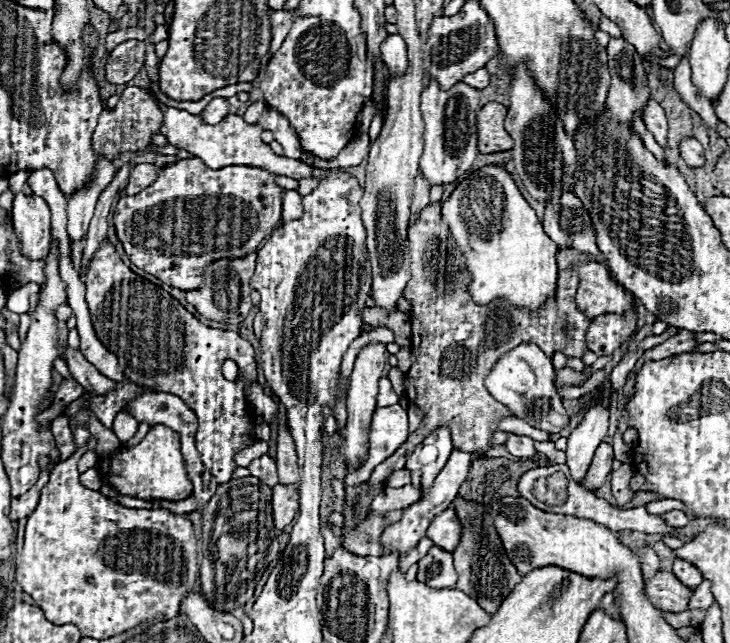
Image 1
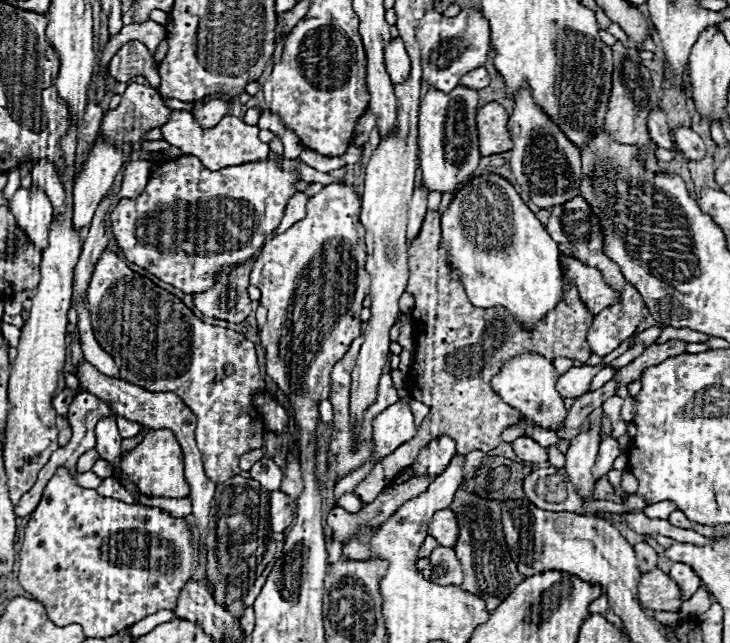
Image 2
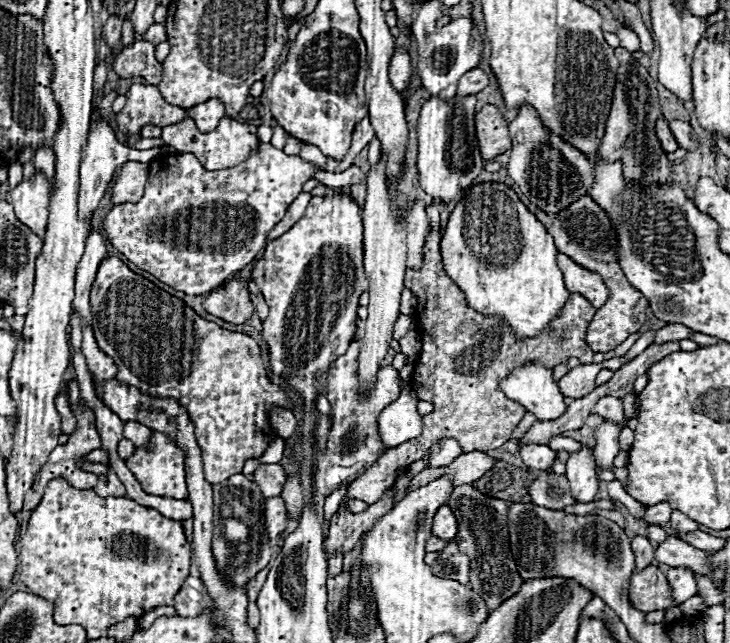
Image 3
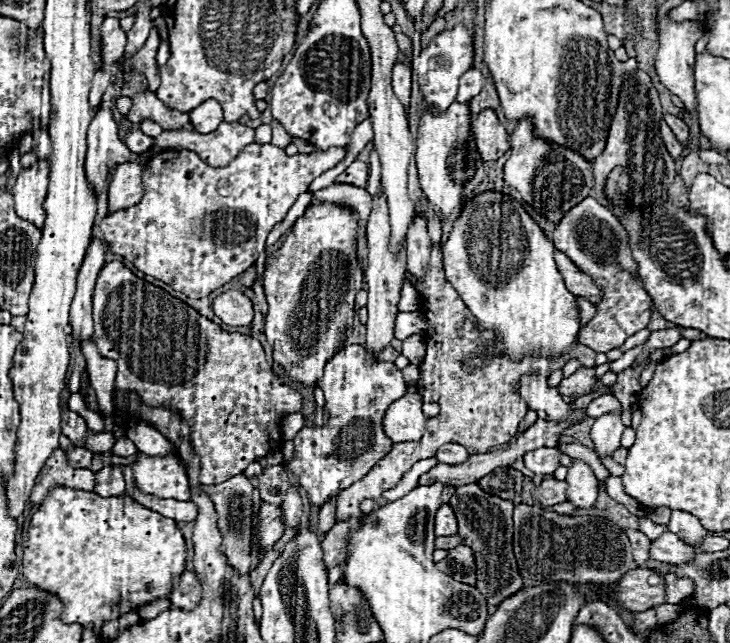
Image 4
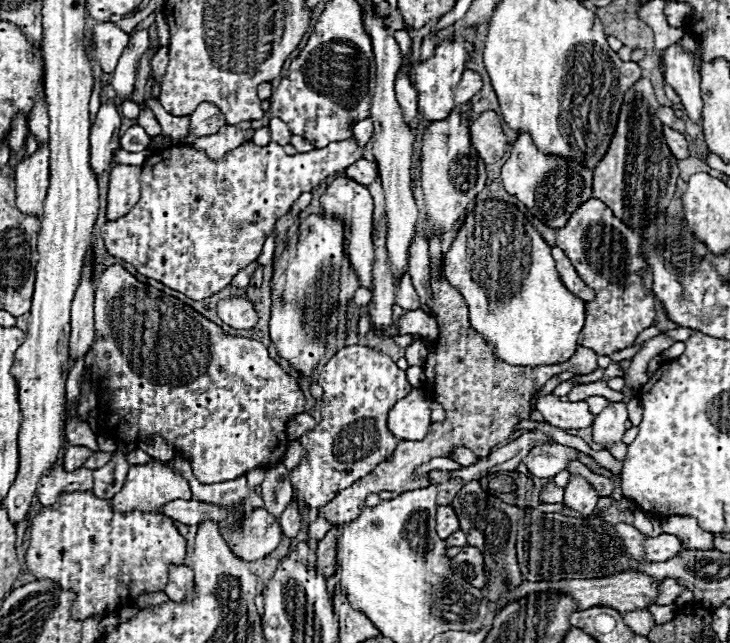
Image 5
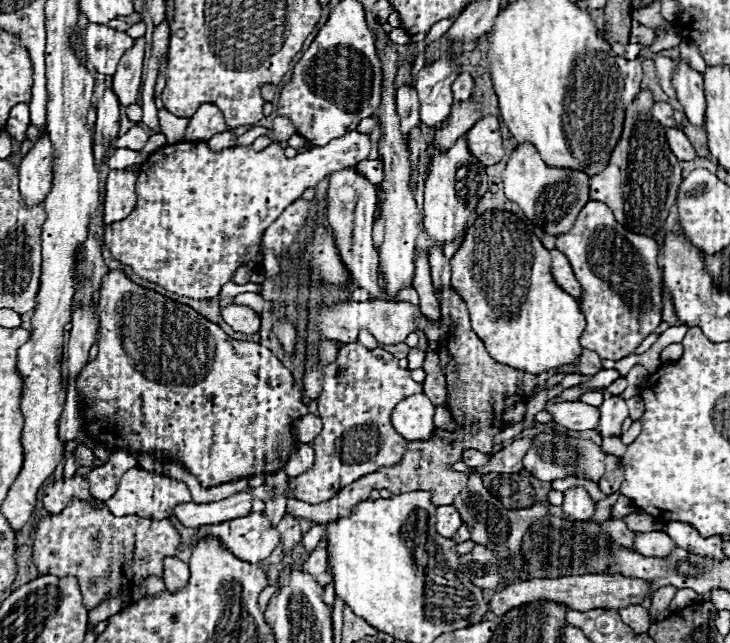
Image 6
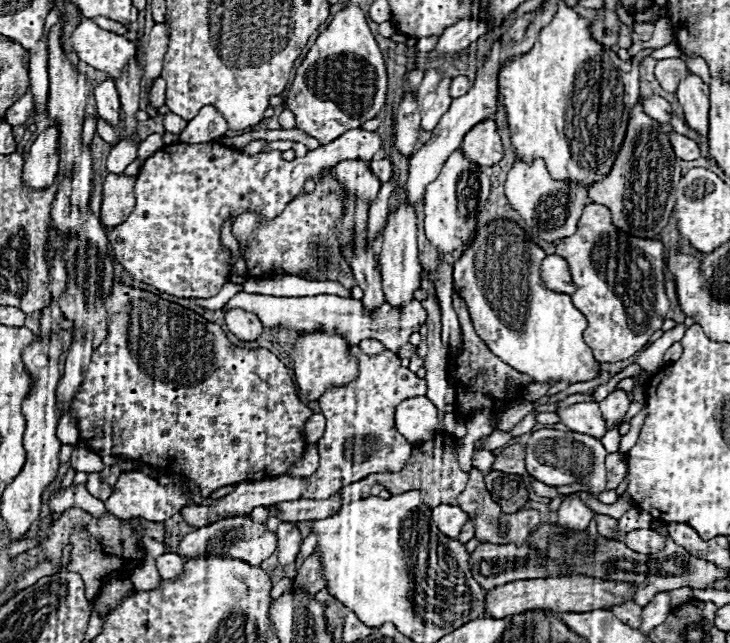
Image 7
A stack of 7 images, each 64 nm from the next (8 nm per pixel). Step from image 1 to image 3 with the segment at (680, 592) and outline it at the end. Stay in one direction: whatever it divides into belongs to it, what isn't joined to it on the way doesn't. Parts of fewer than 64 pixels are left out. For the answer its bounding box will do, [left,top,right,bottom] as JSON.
[630,566,678,612]

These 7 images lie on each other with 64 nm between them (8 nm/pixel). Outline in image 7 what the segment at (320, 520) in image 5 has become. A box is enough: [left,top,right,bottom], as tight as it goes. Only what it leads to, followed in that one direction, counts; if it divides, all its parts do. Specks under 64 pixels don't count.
[300,532,318,558]

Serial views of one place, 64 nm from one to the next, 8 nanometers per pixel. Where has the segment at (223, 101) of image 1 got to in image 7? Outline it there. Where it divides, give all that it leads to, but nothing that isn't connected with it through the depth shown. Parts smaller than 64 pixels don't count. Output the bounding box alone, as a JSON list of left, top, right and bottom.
[180,106,228,144]

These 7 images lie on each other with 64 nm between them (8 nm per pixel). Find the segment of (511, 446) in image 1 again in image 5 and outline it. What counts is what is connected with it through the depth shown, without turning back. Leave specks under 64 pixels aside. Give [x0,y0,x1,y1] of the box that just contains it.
[522,444,576,478]

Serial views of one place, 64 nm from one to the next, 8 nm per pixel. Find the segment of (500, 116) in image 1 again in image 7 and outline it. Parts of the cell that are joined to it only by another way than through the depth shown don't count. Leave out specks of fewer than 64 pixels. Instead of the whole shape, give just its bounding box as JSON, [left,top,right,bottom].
[462,120,504,166]

